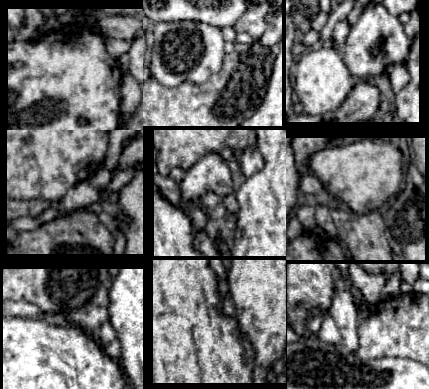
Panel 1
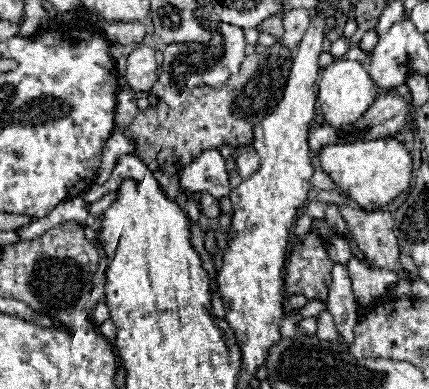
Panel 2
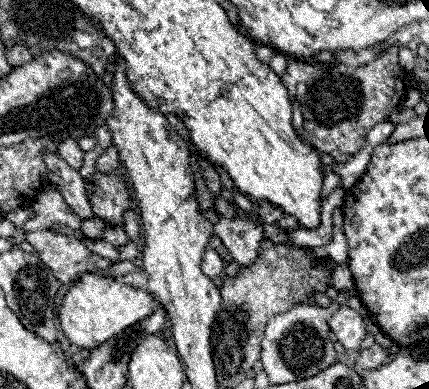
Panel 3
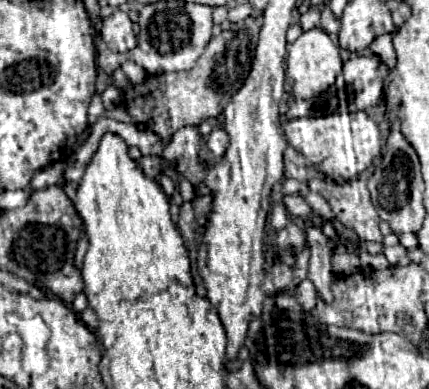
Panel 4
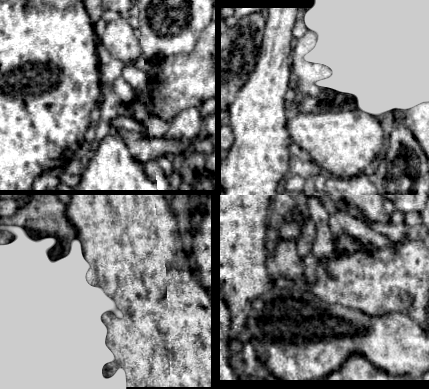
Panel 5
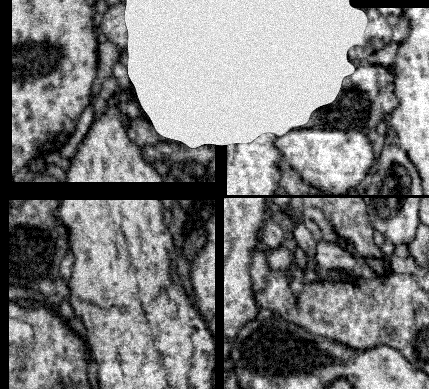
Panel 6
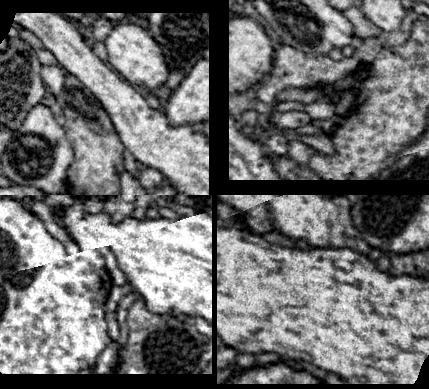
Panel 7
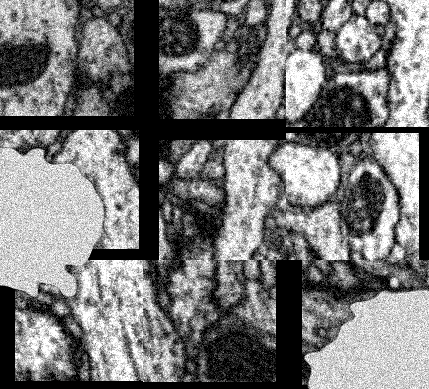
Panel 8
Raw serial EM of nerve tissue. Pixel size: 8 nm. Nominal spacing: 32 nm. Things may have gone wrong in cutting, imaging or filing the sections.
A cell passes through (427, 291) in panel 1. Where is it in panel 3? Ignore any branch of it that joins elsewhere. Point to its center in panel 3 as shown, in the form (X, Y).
(0, 227)

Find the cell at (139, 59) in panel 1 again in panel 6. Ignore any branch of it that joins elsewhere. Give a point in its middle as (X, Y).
(119, 26)

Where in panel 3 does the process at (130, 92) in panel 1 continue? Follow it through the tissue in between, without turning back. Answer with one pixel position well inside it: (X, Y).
(343, 281)

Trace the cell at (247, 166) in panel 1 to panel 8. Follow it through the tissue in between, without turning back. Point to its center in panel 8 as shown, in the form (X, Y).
(214, 169)

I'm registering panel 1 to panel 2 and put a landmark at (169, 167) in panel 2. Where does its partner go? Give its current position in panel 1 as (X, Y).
(173, 170)

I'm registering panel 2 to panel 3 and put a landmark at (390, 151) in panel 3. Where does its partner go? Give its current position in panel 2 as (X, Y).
(28, 210)

